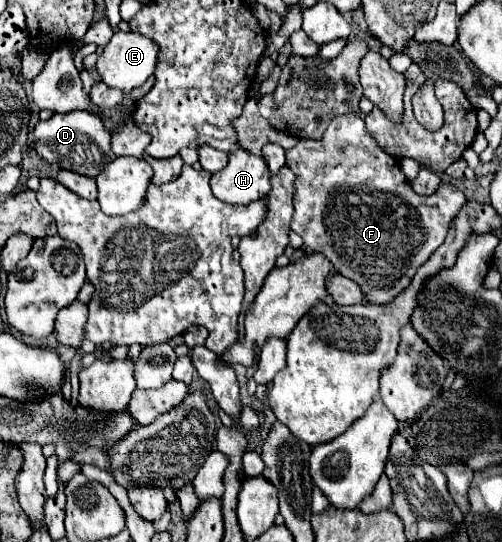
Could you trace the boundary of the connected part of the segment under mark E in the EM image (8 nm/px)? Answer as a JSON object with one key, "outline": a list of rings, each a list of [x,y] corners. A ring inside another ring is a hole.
{"outline":[[[117,31],[117,33],[113,33],[111,41],[103,49],[103,53],[99,55],[95,67],[97,67],[97,73],[105,85],[119,89],[123,93],[131,93],[131,89],[143,85],[147,81],[147,77],[153,75],[155,65],[157,65],[157,57],[159,57],[159,47],[153,39],[149,39],[145,35],[131,33],[131,31],[129,33]]]}

